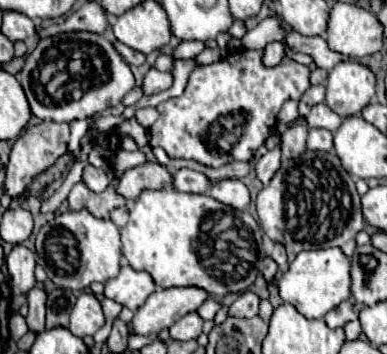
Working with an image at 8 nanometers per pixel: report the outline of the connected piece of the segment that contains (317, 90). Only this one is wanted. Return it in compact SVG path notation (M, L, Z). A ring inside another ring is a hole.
M312 85L312 87L302 95L300 107L298 107L300 117L306 117L308 111L310 111L314 105L318 105L318 103L324 103L324 85Z

